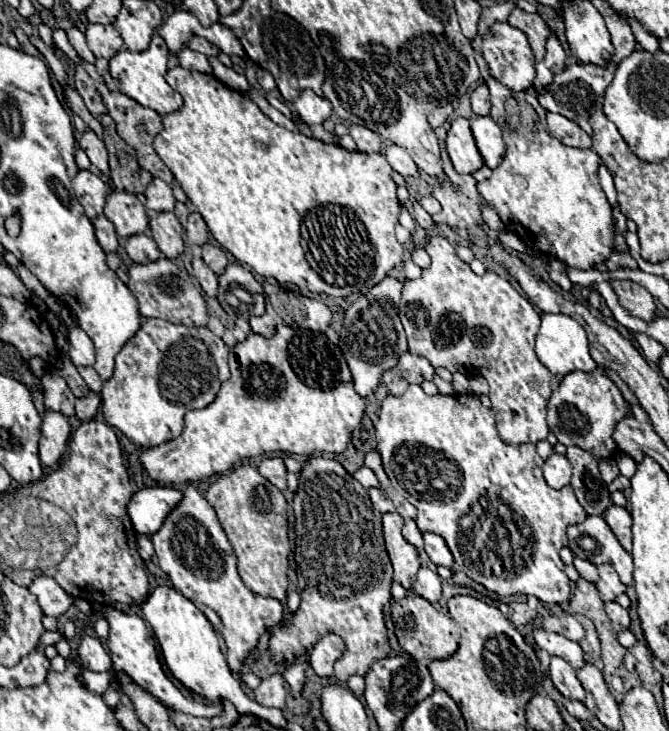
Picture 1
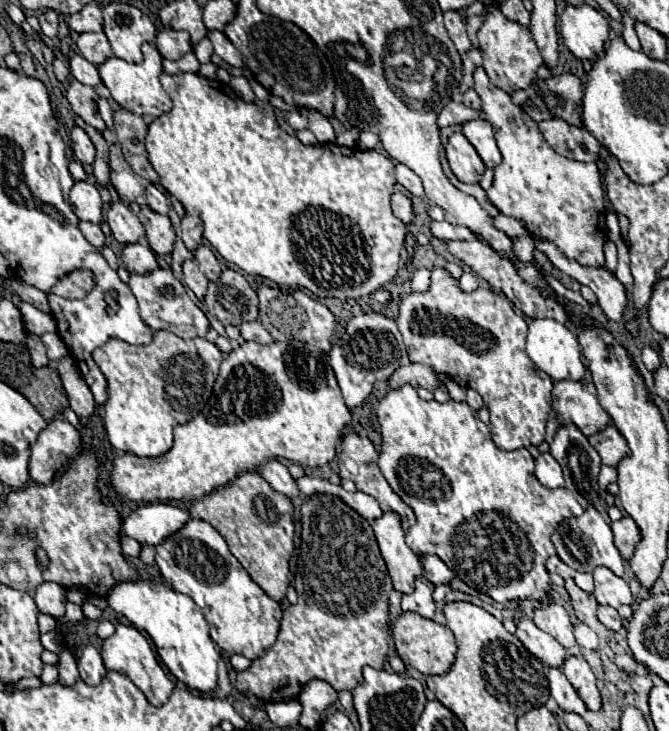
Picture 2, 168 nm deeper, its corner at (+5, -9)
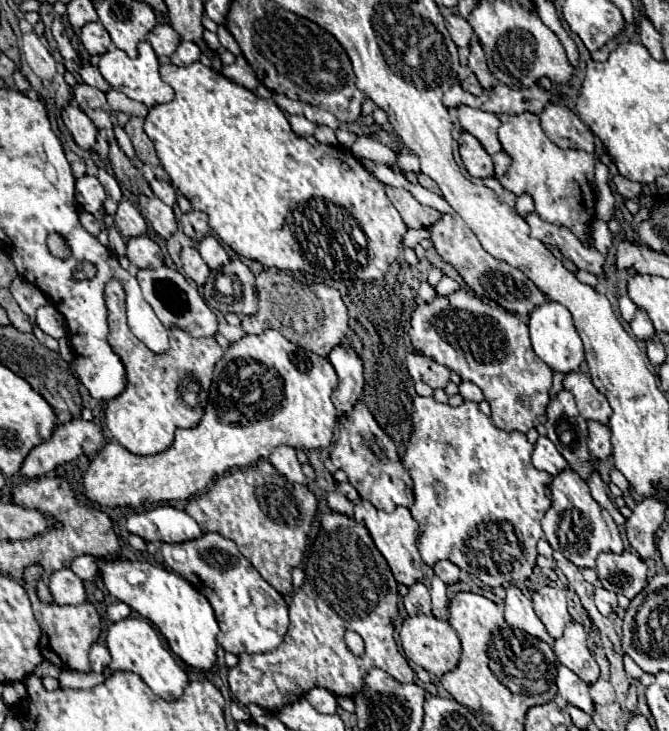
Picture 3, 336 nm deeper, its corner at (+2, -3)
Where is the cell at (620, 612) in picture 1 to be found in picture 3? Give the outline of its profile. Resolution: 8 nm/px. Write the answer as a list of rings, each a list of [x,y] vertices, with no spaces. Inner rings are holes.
[[[603,586],[595,588],[595,606],[603,616],[611,616],[617,610],[617,596],[615,592],[605,590]]]

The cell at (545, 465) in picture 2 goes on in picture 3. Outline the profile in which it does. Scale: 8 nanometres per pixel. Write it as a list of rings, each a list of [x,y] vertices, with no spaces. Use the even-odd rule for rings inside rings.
[[[539,436],[535,442],[535,450],[533,450],[533,466],[553,476],[565,470],[565,466],[569,464],[565,462],[561,452],[555,448],[555,444],[547,436]]]

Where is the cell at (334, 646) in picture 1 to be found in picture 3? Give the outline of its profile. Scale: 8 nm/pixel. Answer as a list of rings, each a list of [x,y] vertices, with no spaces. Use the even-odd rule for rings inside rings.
[[[313,688],[313,690],[309,690],[309,694],[305,694],[305,698],[321,714],[335,714],[335,710],[337,710],[337,696],[329,694],[327,690]]]

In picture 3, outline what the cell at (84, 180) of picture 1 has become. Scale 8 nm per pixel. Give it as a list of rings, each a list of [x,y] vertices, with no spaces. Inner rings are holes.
[[[85,174],[83,178],[77,180],[75,184],[75,198],[77,198],[77,204],[87,210],[87,212],[99,212],[103,208],[103,202],[105,202],[105,190],[101,186],[101,182],[95,178],[95,176],[89,176]]]

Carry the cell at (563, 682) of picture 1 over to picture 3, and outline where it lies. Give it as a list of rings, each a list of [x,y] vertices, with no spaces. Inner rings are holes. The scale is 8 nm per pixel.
[[[559,666],[559,674],[557,674],[557,688],[559,694],[573,706],[585,710],[585,712],[593,712],[593,700],[589,696],[589,684],[583,682],[575,672],[571,672],[565,666]]]

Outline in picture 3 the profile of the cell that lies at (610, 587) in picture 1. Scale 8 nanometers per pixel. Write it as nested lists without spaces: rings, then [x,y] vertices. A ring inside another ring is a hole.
[[[623,550],[621,554],[601,552],[595,570],[603,588],[627,598],[635,598],[647,584],[647,564],[631,550]]]

